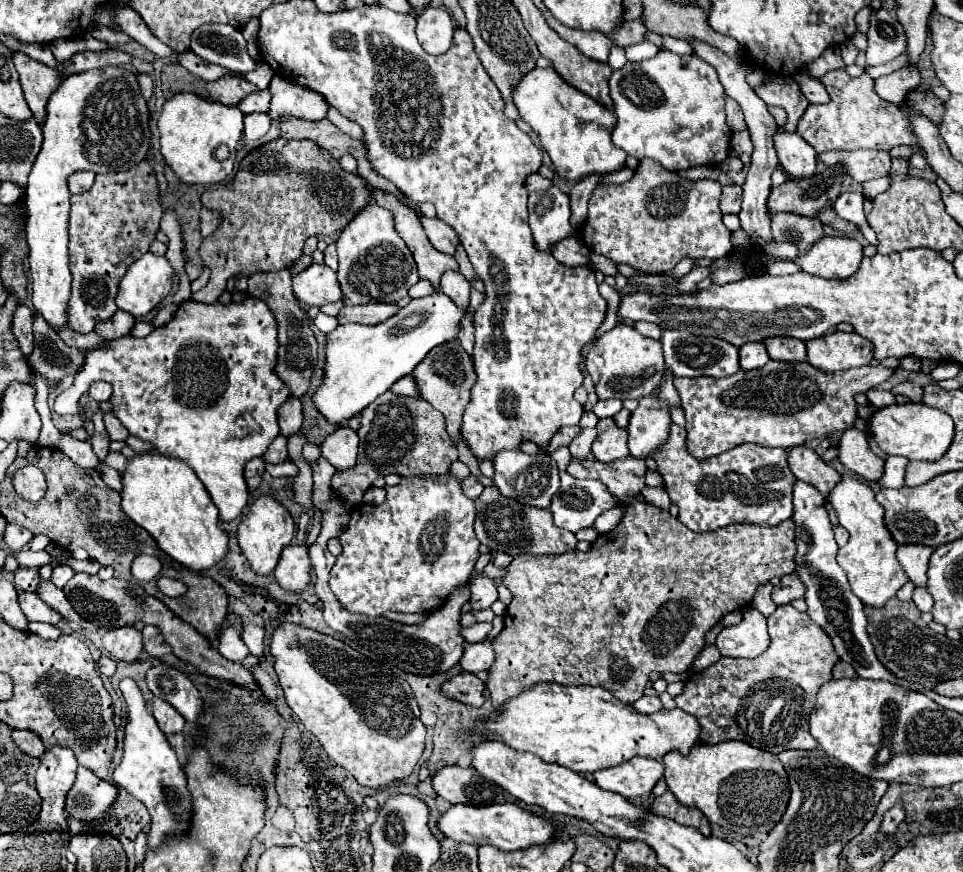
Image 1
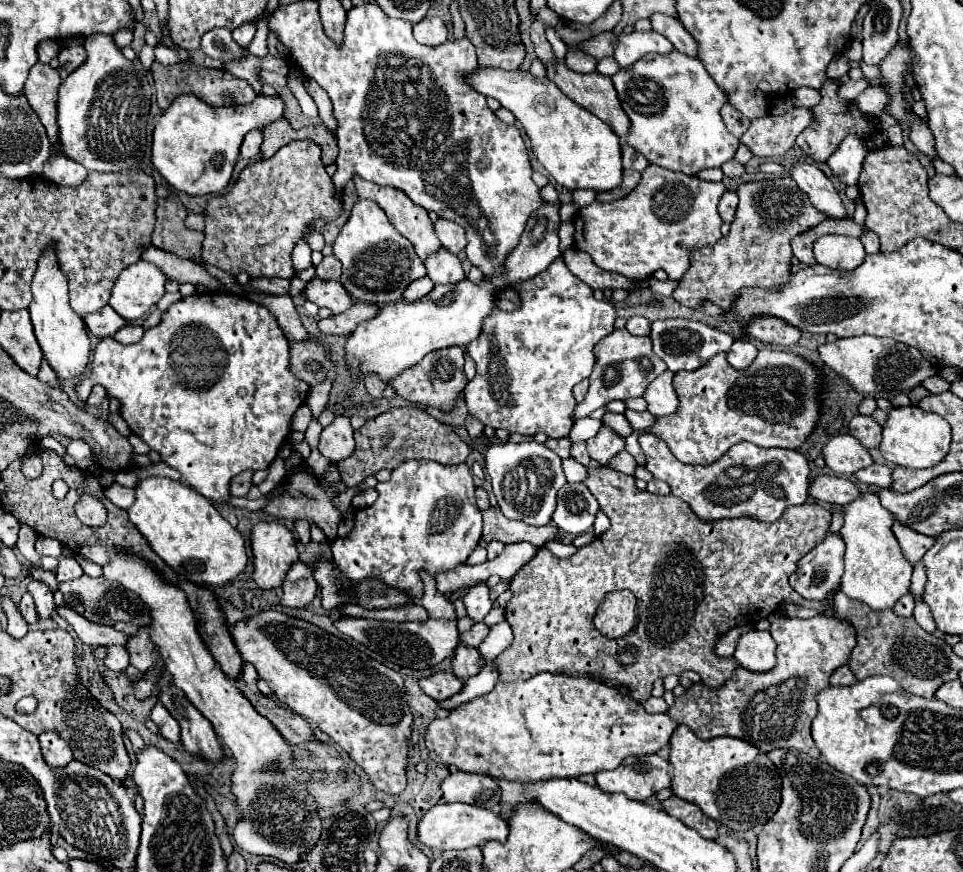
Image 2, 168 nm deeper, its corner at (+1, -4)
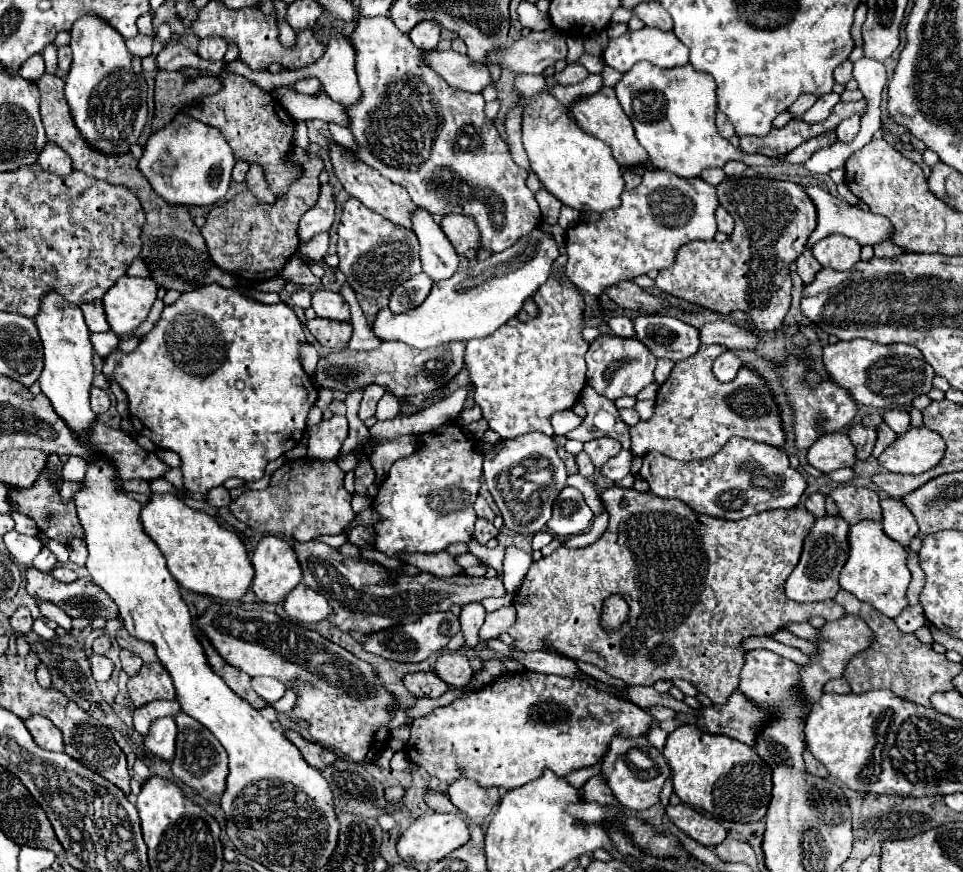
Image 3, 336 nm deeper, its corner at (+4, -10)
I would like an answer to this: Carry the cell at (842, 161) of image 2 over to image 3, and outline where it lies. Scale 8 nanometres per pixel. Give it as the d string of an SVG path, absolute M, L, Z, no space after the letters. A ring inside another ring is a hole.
M855 112L855 116L849 116L847 120L843 120L839 126L837 126L837 136L839 136L839 142L851 142L857 132L859 132L859 126L861 126L861 116L859 112Z

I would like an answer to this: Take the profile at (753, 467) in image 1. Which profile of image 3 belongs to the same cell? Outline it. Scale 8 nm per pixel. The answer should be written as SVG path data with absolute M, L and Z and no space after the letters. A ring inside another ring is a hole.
M741 438L729 440L721 452L699 462L679 462L669 456L661 456L661 452L649 452L643 458L639 474L649 482L653 494L683 500L699 514L725 520L743 520L773 508L793 508L807 486L805 478L789 464L789 456L781 448Z

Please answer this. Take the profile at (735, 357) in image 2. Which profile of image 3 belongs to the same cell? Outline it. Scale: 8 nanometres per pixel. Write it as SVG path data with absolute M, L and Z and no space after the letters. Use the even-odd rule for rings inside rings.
M723 352L715 362L713 362L713 374L719 382L729 382L735 378L737 370L741 368L741 360L731 352Z

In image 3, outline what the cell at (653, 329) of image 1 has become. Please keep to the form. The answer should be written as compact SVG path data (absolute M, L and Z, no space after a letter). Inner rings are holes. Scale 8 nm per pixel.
M613 316L609 318L609 328L615 336L623 336L623 338L631 338L633 332L633 322L627 316Z

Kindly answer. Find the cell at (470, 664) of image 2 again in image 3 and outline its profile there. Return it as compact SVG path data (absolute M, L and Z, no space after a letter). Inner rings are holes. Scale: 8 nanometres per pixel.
M441 654L435 662L435 674L449 686L467 686L471 682L469 660L461 654Z

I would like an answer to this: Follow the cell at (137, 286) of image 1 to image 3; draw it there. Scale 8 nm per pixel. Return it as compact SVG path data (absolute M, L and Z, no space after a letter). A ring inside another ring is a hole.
M123 276L103 296L103 308L109 328L117 336L133 334L137 326L147 318L155 298L157 284L151 278Z

